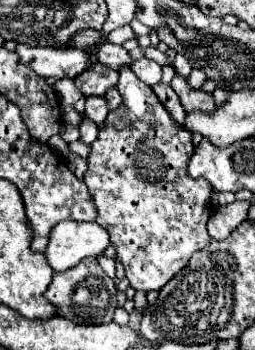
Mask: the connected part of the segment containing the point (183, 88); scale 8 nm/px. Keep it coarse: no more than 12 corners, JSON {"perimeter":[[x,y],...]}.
{"perimeter":[[175,76],[173,90],[185,112],[213,112],[209,92],[191,90],[185,78]]}

